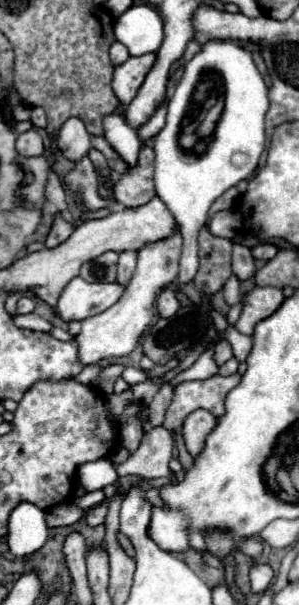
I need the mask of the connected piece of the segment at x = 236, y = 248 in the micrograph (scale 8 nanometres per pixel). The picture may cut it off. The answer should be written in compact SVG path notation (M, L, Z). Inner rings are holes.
M233 245L233 275L239 281L251 279L255 273L255 261L251 257L251 251L243 245Z

